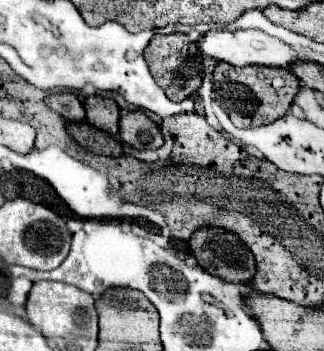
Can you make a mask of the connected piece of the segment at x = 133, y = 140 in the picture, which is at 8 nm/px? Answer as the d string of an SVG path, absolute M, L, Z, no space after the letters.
M130 111L120 117L120 139L134 149L158 149L162 141L160 127L142 111Z

